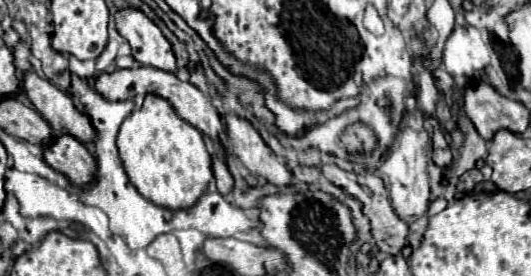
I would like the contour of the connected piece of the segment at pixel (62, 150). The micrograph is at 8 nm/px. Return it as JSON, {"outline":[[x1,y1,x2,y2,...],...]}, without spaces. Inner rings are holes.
{"outline":[[55,136,55,140,43,148,43,158,51,168,63,172,75,186,87,186,95,180,97,162,87,146,73,136]]}

